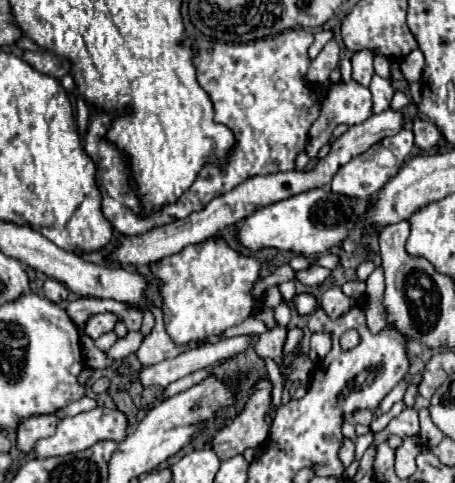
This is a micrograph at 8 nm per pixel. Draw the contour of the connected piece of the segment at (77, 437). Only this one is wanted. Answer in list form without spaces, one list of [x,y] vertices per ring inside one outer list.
[[[98,406],[90,412],[82,412],[78,416],[72,418],[62,418],[56,424],[56,432],[48,438],[40,438],[34,446],[34,452],[38,458],[52,458],[52,456],[66,456],[66,454],[76,454],[82,452],[90,446],[94,446],[100,440],[114,440],[120,442],[126,436],[126,428],[128,428],[128,420],[122,412],[118,410],[110,410],[106,406]]]

